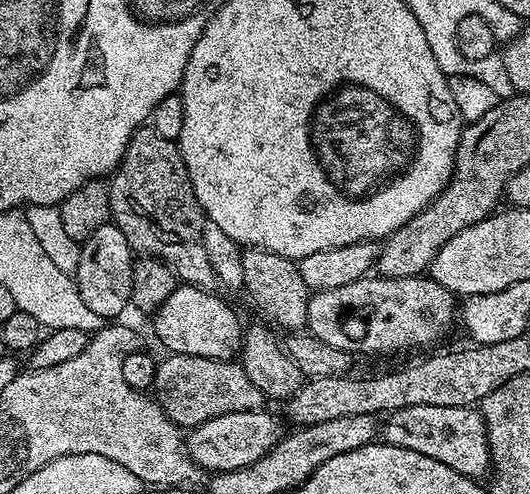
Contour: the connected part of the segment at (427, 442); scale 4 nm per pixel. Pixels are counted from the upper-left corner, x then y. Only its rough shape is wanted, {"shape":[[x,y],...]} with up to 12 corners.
{"shape":[[408,406],[381,425],[385,443],[487,475],[477,407]]}

